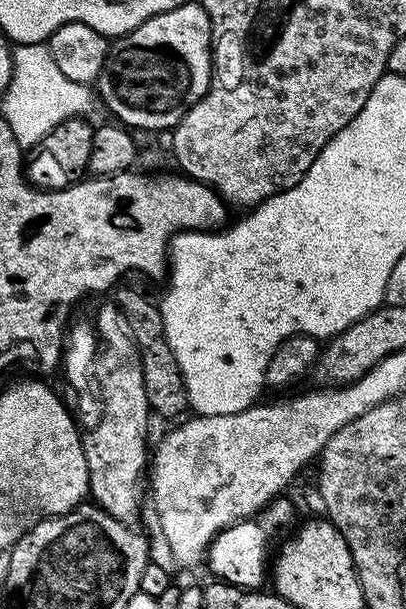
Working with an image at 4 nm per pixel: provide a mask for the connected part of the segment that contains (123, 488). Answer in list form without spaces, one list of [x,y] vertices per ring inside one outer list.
[[[114,302],[100,309],[97,335],[101,346],[94,362],[94,382],[103,402],[103,416],[85,439],[85,457],[91,470],[89,495],[117,521],[131,525],[139,515],[139,478],[144,478],[149,467],[147,422],[153,419],[153,412],[145,393],[139,344],[132,339],[123,313]]]

